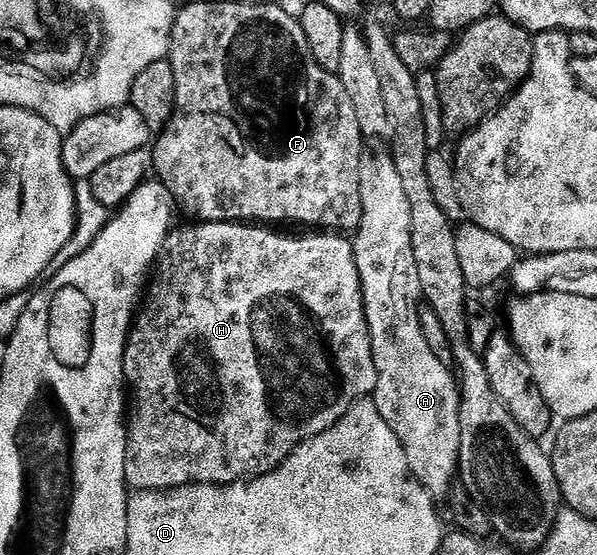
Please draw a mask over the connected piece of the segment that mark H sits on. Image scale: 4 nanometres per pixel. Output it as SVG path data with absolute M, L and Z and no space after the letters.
M198 221L198 222L197 222L197 223L196 223L196 224L189 224L189 225L193 225L193 226L185 226L185 227L183 227L183 228L182 228L182 230L180 230L180 228L177 228L177 229L174 229L174 230L173 230L173 231L172 231L172 232L171 232L171 233L170 233L170 234L169 234L169 235L168 235L168 236L167 236L167 240L166 240L166 241L165 241L165 247L163 247L163 249L162 249L162 250L161 250L161 256L160 256L160 259L159 259L159 261L158 261L158 262L157 262L157 263L156 263L156 266L155 266L155 273L154 273L154 274L153 274L153 275L152 275L152 278L151 278L151 285L150 285L150 286L149 286L149 287L148 287L148 290L147 290L147 301L146 301L146 302L145 302L145 303L144 303L144 305L142 305L142 306L141 306L141 307L140 307L140 310L139 310L139 313L138 313L138 314L137 314L137 315L136 315L136 318L135 318L135 321L134 321L134 323L133 323L133 325L132 325L132 327L131 327L131 329L130 329L130 332L129 332L129 340L128 340L128 342L126 342L126 344L125 344L125 380L126 380L126 383L127 383L127 386L128 386L128 389L129 389L129 390L130 390L130 391L131 391L131 394L132 394L132 397L133 397L133 394L134 394L134 396L135 396L135 397L137 397L137 399L135 399L135 400L134 400L134 402L133 402L133 399L132 399L132 402L131 402L131 409L130 409L130 410L129 410L129 411L128 411L128 414L127 414L127 429L128 429L128 432L129 432L129 439L128 439L128 440L127 440L127 456L126 456L126 457L125 457L125 484L126 484L126 487L129 487L129 488L132 488L132 489L133 489L133 490L134 490L134 491L137 491L137 492L142 492L142 491L149 491L149 490L159 490L159 491L162 491L162 490L178 490L178 489L180 489L180 487L181 487L181 486L195 486L195 485L198 485L198 484L200 484L200 485L203 485L203 486L230 486L230 485L231 485L231 484L232 484L232 483L233 483L233 482L244 482L244 481L246 481L246 480L252 480L252 479L254 479L254 478L260 478L260 477L261 477L261 475L262 475L262 474L270 474L270 473L271 473L271 472L272 472L272 470L273 470L273 469L274 469L274 468L276 468L276 466L281 466L281 465L283 465L283 464L284 464L284 462L286 462L286 461L287 461L287 459L288 459L288 458L289 458L289 457L290 457L290 456L292 456L292 454L293 454L293 453L294 453L294 452L295 452L295 448L299 448L299 447L300 447L300 446L301 446L301 445L302 445L302 444L304 444L304 442L306 442L306 441L307 441L307 440L311 440L311 439L312 439L312 438L314 438L314 437L315 437L315 436L319 436L319 435L320 435L320 434L322 434L322 433L323 433L323 432L327 432L327 428L331 428L331 427L332 427L332 426L334 426L334 424L336 424L336 422L337 422L337 421L339 421L339 420L340 420L340 418L341 418L341 417L343 417L343 416L344 416L344 414L346 414L346 413L347 413L347 412L348 412L348 410L350 410L350 409L351 409L351 407L352 407L352 406L354 406L354 405L355 405L355 404L356 404L356 402L360 402L360 401L362 401L362 400L365 400L365 399L368 399L368 398L369 398L369 397L370 397L370 395L372 395L372 392L373 392L373 390L374 390L374 389L375 389L375 388L376 388L376 386L377 386L377 369L376 369L376 368L375 368L375 360L374 360L374 359L373 359L373 349L372 349L372 348L371 348L371 336L370 336L370 335L369 335L369 325L368 325L368 324L367 324L367 316L366 316L366 315L365 315L365 305L364 305L364 304L363 304L363 292L362 292L362 291L361 291L361 277L360 277L360 276L359 276L359 268L358 268L358 267L357 267L357 265L356 265L356 264L355 264L355 252L354 252L354 251L353 251L353 244L352 244L352 241L350 241L350 239L349 239L349 238L348 238L348 237L345 237L345 236L342 236L342 235L341 235L341 234L340 234L340 233L337 233L337 232L309 232L309 233L306 233L306 234L309 234L309 235L307 235L307 236L306 236L306 238L288 238L288 236L287 236L287 235L285 235L285 234L276 234L276 232L275 232L275 231L273 231L273 230L276 230L276 229L273 229L273 228L266 228L266 227L265 227L265 226L264 226L264 225L261 225L261 224L242 224L242 223L239 223L239 222L202 222L202 221Z

